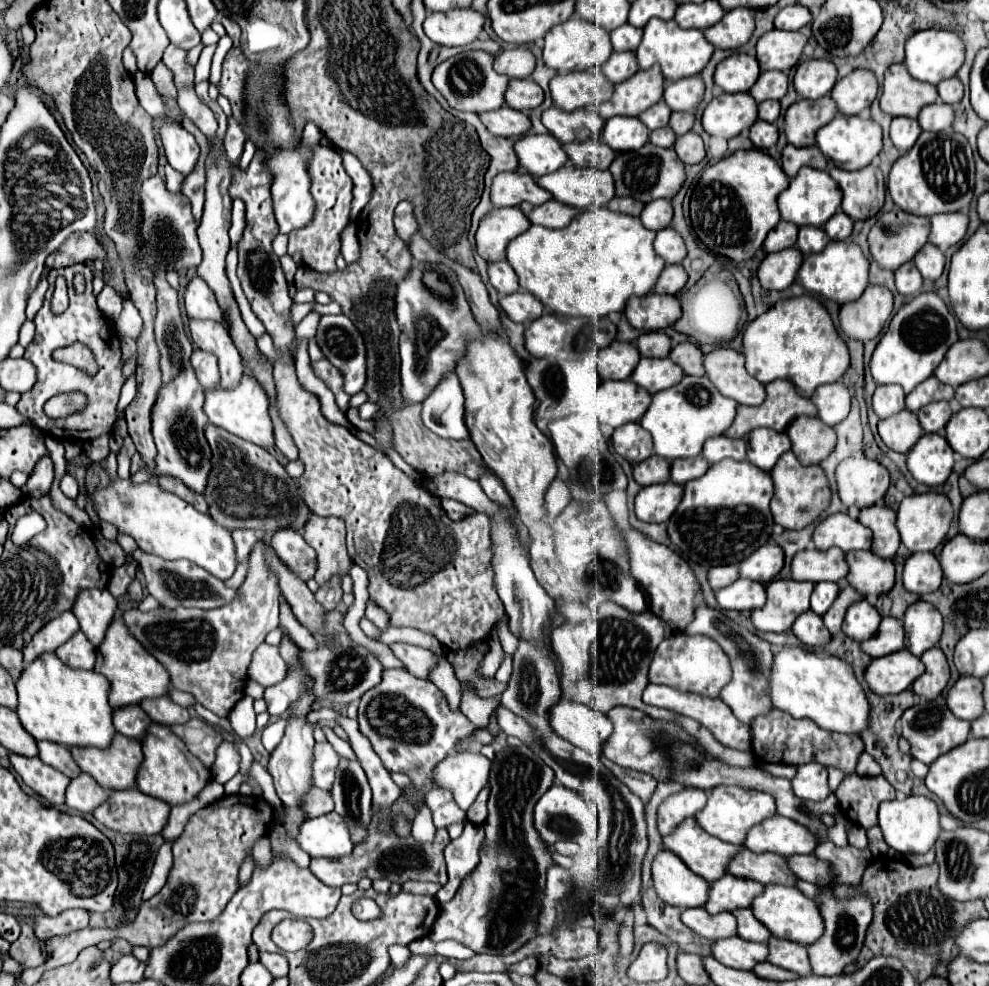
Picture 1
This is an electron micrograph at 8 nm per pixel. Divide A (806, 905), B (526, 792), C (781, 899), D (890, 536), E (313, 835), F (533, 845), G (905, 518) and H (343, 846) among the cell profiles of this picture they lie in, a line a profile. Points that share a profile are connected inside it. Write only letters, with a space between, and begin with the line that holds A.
A C
B F
D
E H
G

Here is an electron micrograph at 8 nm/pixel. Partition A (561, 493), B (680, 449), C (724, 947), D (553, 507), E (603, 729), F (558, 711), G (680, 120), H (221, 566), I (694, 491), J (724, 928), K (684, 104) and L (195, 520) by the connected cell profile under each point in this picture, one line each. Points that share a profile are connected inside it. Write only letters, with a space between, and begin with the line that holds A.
A D
B
C
E F
G
H L
I
J
K

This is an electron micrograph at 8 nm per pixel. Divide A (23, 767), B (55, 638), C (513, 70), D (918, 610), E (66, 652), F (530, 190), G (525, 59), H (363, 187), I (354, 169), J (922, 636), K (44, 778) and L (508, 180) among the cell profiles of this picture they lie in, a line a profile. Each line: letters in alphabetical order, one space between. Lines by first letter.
A K
B
C G
D J
E
F L
H I

